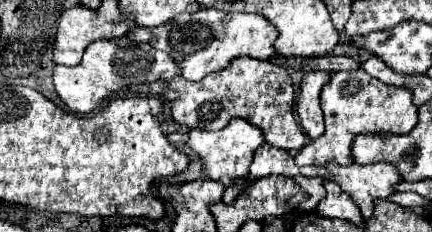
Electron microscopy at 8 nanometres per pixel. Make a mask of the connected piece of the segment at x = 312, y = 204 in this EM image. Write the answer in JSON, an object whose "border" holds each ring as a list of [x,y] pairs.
{"border":[[[297,175],[293,179],[308,194],[308,198],[298,208],[302,211],[313,211],[318,203],[326,196],[326,190],[323,187],[324,178]]]}

